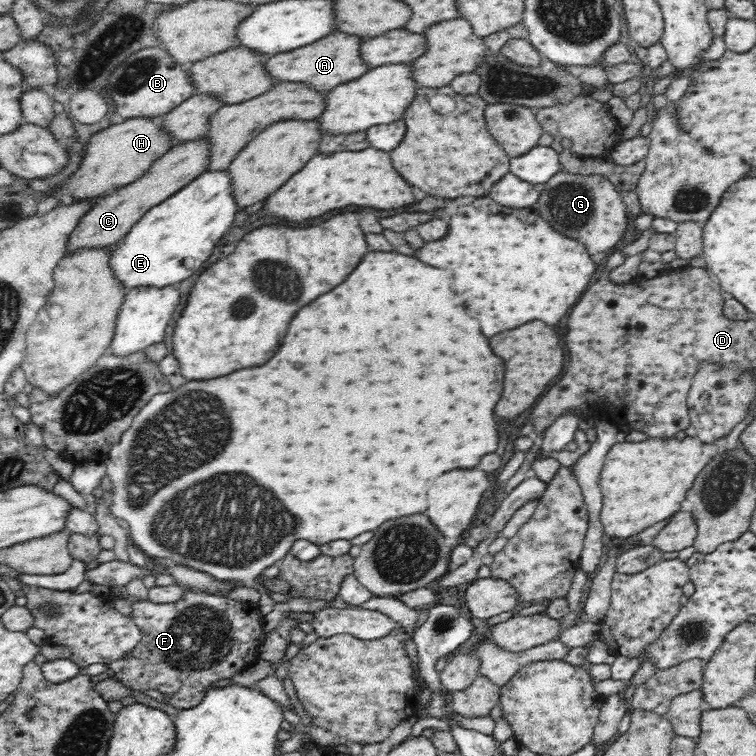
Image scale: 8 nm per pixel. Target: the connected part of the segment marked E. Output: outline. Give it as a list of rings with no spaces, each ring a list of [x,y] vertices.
[[[206,171],[164,202],[153,206],[134,224],[130,232],[116,244],[111,254],[112,270],[115,270],[116,276],[128,290],[138,286],[162,288],[162,286],[179,284],[192,276],[196,270],[200,270],[202,264],[212,256],[216,242],[230,230],[236,213],[240,210],[233,195],[232,177],[229,171]]]

